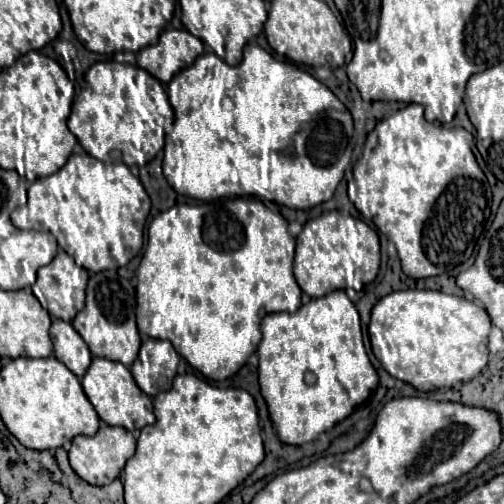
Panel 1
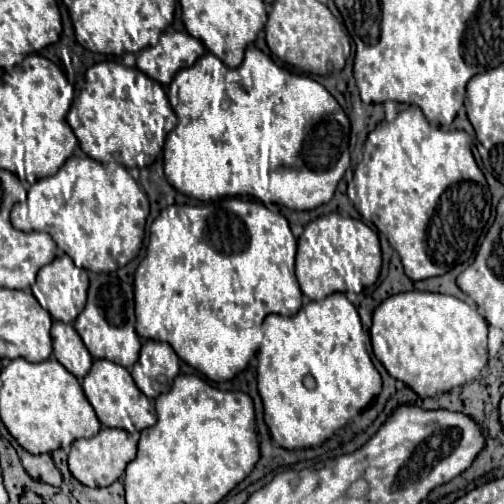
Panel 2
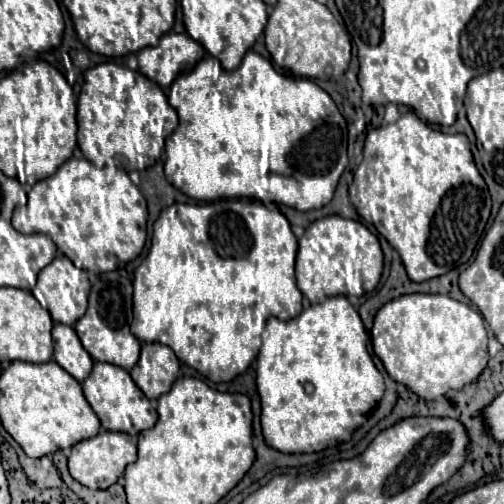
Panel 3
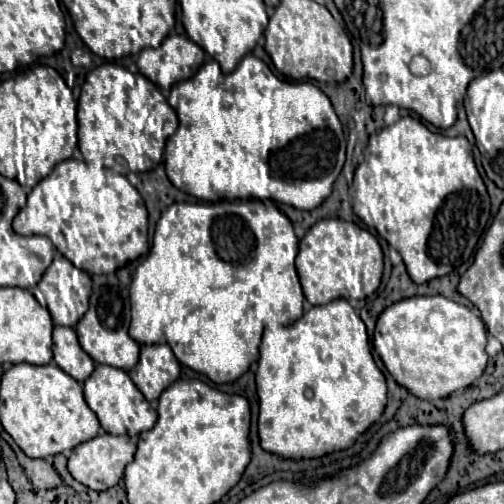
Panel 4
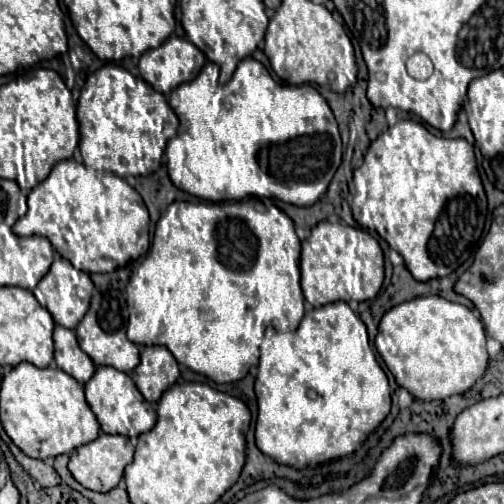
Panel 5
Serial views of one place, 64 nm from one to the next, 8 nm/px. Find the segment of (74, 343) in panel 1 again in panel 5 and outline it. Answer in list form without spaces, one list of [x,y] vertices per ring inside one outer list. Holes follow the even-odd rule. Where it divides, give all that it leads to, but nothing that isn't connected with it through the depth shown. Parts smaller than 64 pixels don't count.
[[[62,326],[54,328],[54,360],[60,370],[76,378],[80,384],[86,384],[96,370],[94,362],[80,350],[76,334]]]

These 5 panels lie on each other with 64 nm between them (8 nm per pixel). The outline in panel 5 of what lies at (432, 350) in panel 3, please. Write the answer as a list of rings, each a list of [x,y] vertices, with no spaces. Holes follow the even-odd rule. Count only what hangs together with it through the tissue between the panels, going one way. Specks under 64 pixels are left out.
[[[420,296],[390,308],[378,324],[374,346],[396,382],[418,400],[444,400],[452,394],[462,394],[484,374],[488,366],[486,334],[480,318],[470,308],[444,300],[442,296]]]

